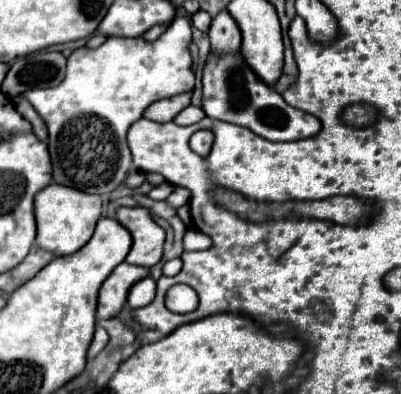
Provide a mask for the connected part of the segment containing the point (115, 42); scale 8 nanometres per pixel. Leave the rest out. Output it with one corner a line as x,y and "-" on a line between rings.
176,17
168,29
152,43
142,37
110,37
98,49
78,47
68,57
66,77
60,85
48,89
30,89
24,97
32,103
38,115
46,121
50,133
50,157
54,165
54,183
78,189
92,195
108,195
120,187
132,167
132,155
126,143
128,127
158,99
174,97
194,89
194,71
188,43
192,41
192,25
188,17

